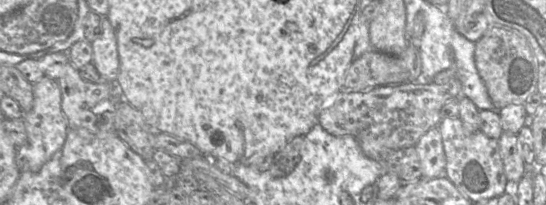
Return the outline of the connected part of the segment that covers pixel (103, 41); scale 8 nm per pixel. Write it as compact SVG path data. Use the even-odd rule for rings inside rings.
M107 17L102 18L101 32L91 45L93 49L92 63L98 70L101 81L116 82L120 72L118 41Z

